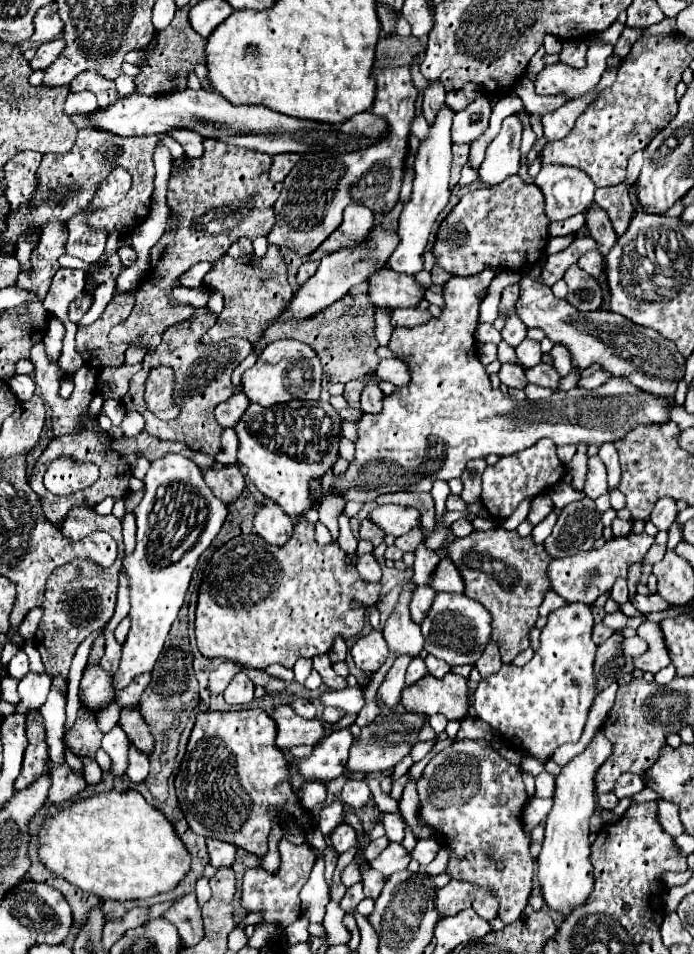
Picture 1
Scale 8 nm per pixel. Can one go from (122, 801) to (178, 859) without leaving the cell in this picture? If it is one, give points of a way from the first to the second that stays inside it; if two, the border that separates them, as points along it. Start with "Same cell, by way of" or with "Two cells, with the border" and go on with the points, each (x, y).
Same cell, by way of (139, 835)

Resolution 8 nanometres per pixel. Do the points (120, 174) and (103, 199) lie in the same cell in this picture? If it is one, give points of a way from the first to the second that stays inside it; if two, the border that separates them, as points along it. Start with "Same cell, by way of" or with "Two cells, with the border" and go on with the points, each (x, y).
Same cell, by way of (119, 185)

